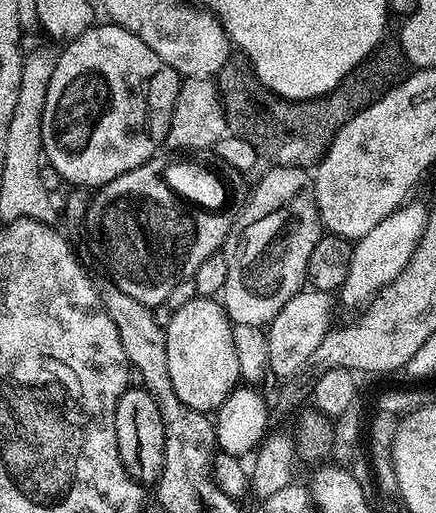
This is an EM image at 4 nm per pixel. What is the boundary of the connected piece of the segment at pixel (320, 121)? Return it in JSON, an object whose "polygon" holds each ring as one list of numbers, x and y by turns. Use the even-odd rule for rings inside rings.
{"polygon":[[385,43,356,65,327,95,313,97,309,101,286,101,263,87,248,64,240,64,229,60,215,78,228,132,239,139,247,139,247,143,255,147,258,158,265,160,266,157,270,166,298,167,316,166,331,147,337,132,354,115,368,105,374,105,384,93,401,84,411,69,405,52,396,44]]}

